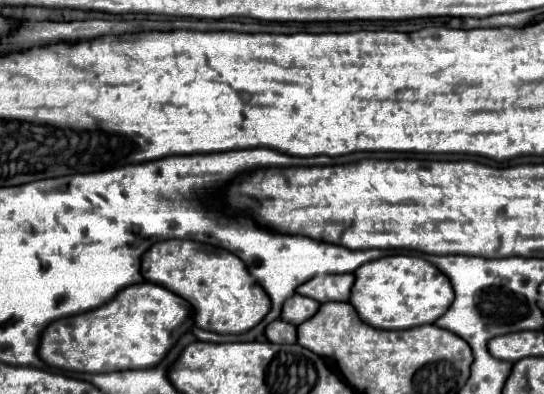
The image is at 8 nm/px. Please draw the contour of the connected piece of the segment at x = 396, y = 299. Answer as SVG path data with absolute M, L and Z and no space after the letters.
M387 255L387 257L365 263L353 275L355 275L355 283L351 287L349 303L355 307L359 319L363 319L367 325L375 329L411 329L417 325L435 323L455 299L449 279L429 261L415 255Z

